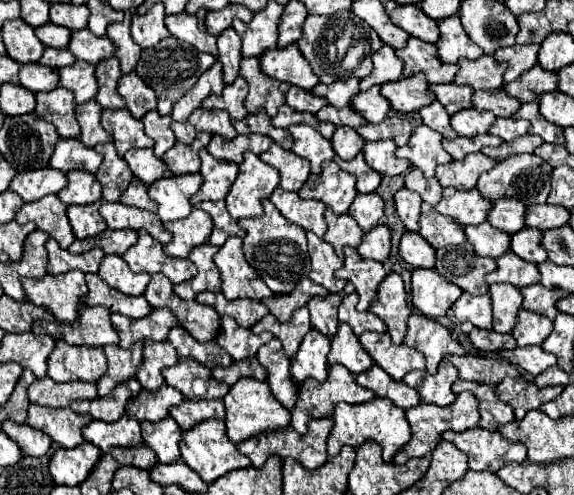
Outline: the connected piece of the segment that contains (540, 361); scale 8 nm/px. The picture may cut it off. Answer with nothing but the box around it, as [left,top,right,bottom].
[501,345,557,375]

